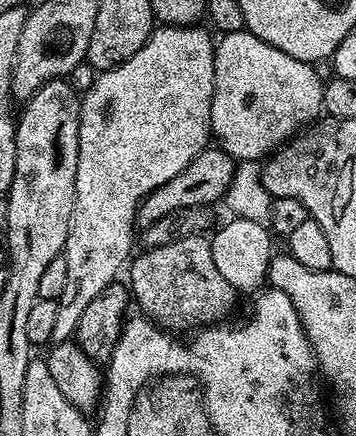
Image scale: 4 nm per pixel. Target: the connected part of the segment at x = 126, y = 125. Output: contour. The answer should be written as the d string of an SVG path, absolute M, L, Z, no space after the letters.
M199 23L194 25L160 24L152 32L151 38L145 43L145 47L141 47L141 51L137 51L137 55L125 59L125 63L121 63L117 67L102 70L96 76L99 78L88 87L87 94L85 92L82 94L79 103L79 150L77 151L75 210L71 216L71 226L69 227L67 247L65 250L68 270L66 272L65 289L61 292L57 300L57 320L53 326L52 342L70 342L74 338L75 329L81 323L81 314L85 312L85 307L89 307L89 302L92 299L97 299L97 295L101 295L101 291L105 291L105 287L113 284L116 278L118 278L115 276L118 275L119 268L123 264L123 268L128 264L129 258L132 256L131 240L134 237L136 240L137 237L135 213L139 210L139 205L154 189L161 187L161 183L169 183L169 179L173 179L173 175L181 175L181 171L185 171L185 167L189 167L189 163L193 163L195 156L202 149L208 148L209 142L212 140L211 104L213 103L213 71L215 70L215 47L217 41L206 28L203 30L203 27Z

